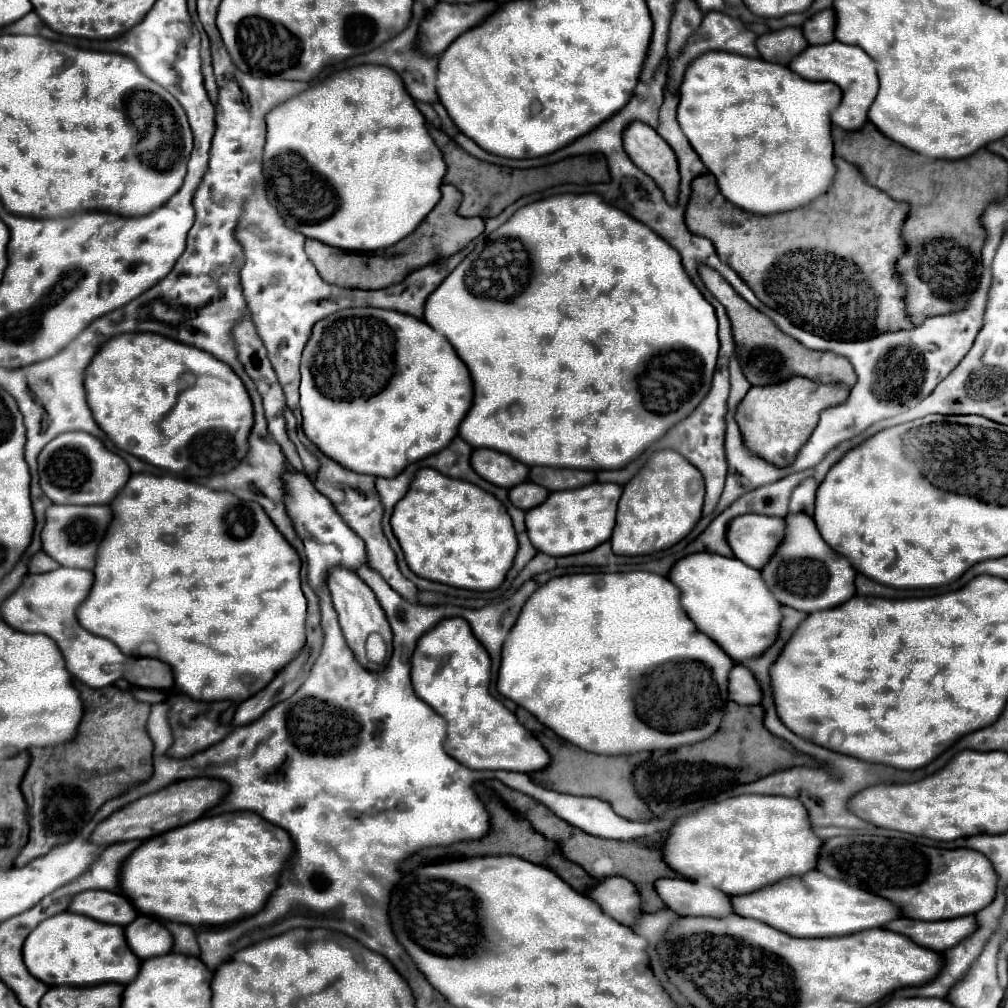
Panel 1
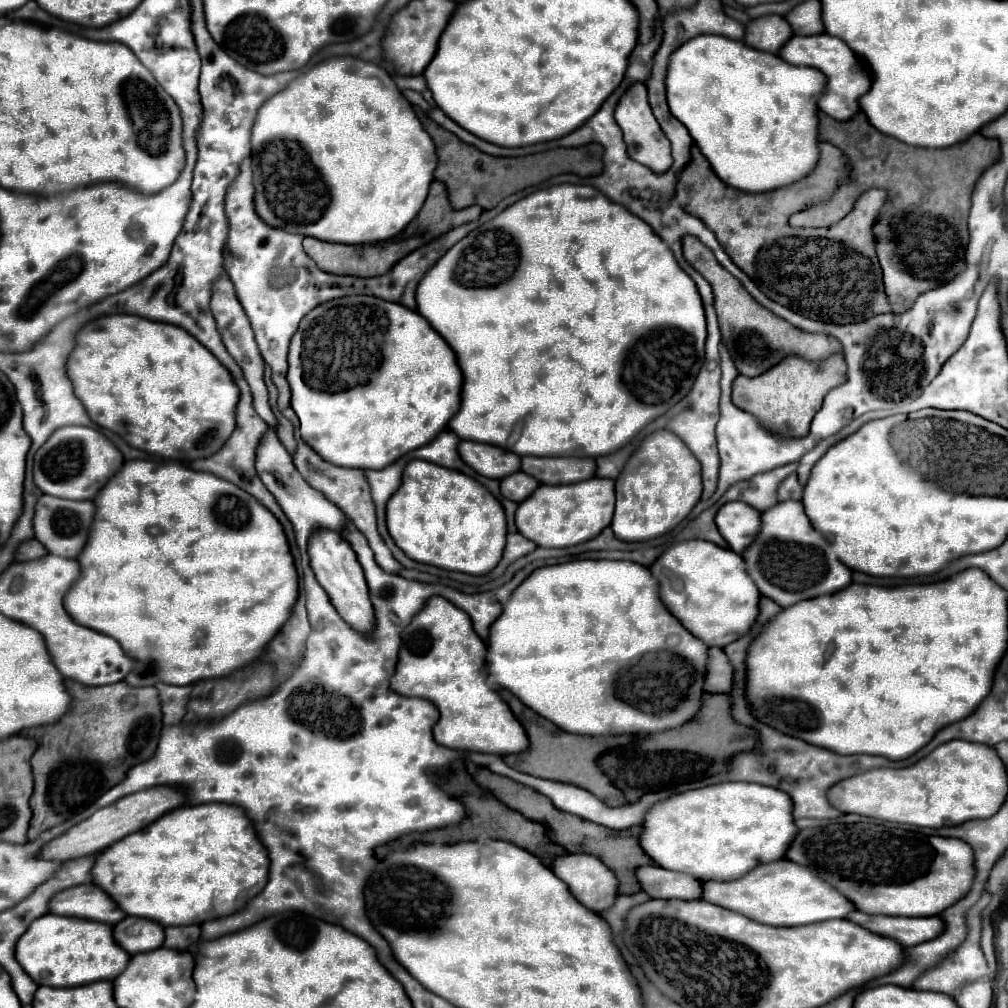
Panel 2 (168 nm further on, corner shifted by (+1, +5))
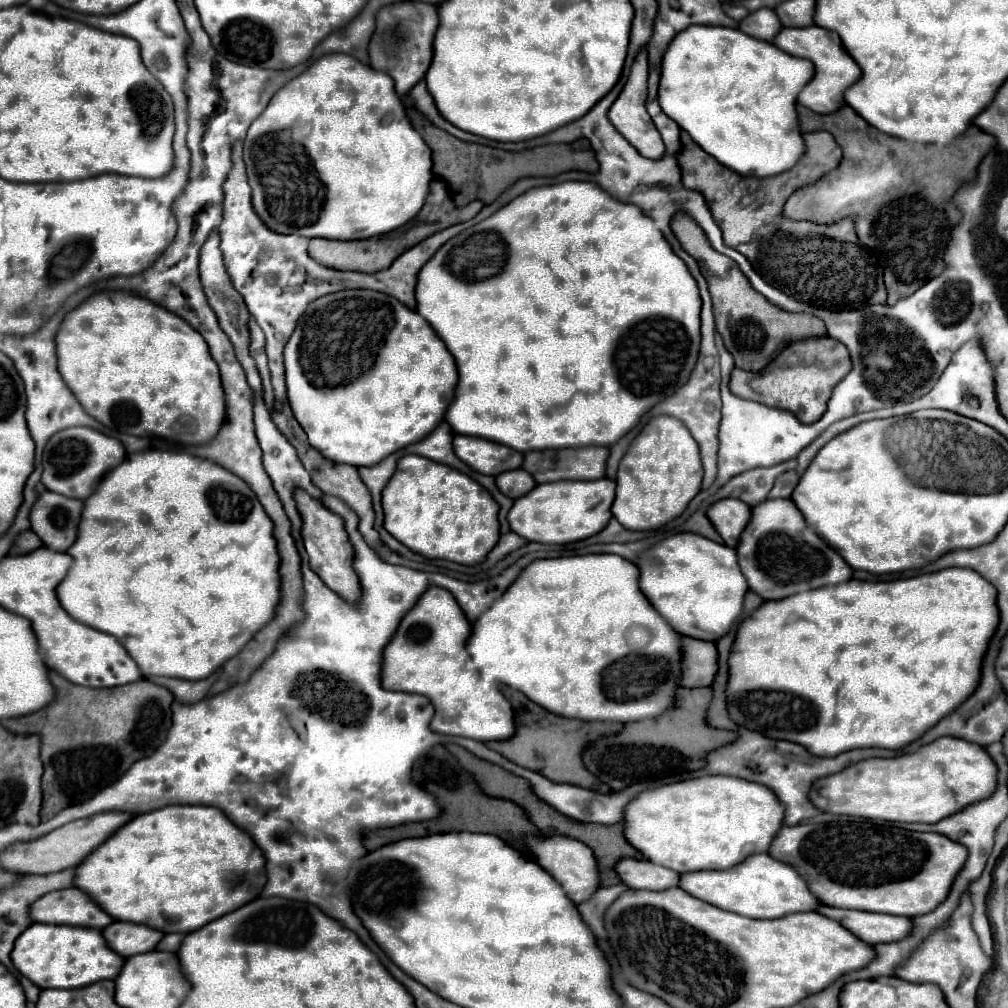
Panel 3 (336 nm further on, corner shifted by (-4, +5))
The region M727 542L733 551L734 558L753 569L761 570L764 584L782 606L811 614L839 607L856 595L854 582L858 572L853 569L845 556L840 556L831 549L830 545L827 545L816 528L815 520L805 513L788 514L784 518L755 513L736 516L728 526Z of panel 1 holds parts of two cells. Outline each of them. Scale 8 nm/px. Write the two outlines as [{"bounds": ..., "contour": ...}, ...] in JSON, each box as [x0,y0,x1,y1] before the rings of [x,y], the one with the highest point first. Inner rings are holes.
[{"bounds":[727,513,784,570],"contour":[[[748,513],[730,521],[727,542],[734,558],[753,569],[761,570],[784,538],[782,517]]]},{"bounds":[761,513,858,614],"contour":[[[805,513],[788,514],[784,517],[784,524],[780,546],[761,569],[764,584],[775,600],[782,606],[811,614],[839,607],[852,599],[856,595],[854,582],[858,572],[845,556],[840,556],[827,545],[816,528],[815,520]]]}]

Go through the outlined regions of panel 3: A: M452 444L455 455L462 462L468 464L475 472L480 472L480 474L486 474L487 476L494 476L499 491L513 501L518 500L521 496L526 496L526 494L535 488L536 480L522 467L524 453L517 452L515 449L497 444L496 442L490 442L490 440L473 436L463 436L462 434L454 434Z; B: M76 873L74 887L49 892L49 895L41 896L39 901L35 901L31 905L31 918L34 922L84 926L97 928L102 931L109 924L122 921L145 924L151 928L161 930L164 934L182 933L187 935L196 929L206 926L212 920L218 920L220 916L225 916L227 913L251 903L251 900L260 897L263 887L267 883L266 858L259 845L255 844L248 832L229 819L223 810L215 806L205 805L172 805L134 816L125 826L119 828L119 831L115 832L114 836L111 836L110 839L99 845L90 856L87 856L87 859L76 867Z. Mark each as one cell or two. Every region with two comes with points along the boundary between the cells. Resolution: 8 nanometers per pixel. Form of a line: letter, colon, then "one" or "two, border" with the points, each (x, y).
A: two, border (521, 467), (503, 471), (495, 477)
B: two, border (74, 887), (77, 886), (85, 890), (115, 921)

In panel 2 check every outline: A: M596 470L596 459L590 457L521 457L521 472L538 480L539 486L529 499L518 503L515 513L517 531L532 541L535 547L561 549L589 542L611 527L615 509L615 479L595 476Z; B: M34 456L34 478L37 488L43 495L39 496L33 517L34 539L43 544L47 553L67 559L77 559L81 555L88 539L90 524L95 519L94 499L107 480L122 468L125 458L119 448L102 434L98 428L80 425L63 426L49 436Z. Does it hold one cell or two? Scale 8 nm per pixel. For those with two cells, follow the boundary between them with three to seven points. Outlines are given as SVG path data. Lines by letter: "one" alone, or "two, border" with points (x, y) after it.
A: two, border (594, 476), (572, 483), (539, 484)
B: two, border (43, 494), (68, 499), (93, 501)

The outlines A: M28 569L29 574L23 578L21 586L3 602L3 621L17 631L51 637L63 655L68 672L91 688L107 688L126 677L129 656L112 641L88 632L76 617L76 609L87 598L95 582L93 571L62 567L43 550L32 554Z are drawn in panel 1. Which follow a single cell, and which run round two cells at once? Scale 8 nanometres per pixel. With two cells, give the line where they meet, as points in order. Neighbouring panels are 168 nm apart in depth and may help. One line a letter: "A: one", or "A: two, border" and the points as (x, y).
A: two, border (61, 566), (47, 572), (29, 574)

